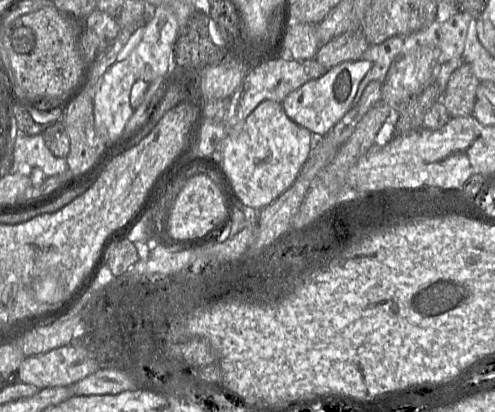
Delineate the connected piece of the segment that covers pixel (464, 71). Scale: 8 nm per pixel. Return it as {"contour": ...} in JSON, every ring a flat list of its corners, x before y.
{"contour":[[468,64,456,69,442,94,442,103,451,117,472,116,479,79]]}

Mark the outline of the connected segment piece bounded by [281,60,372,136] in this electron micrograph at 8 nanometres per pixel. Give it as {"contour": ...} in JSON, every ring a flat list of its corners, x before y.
{"contour":[[366,60,343,62,328,69,321,77,310,80,291,92,281,102,286,115,299,126,308,129,314,136,325,136,341,121,345,114,357,103,363,92,360,85,372,68]]}

